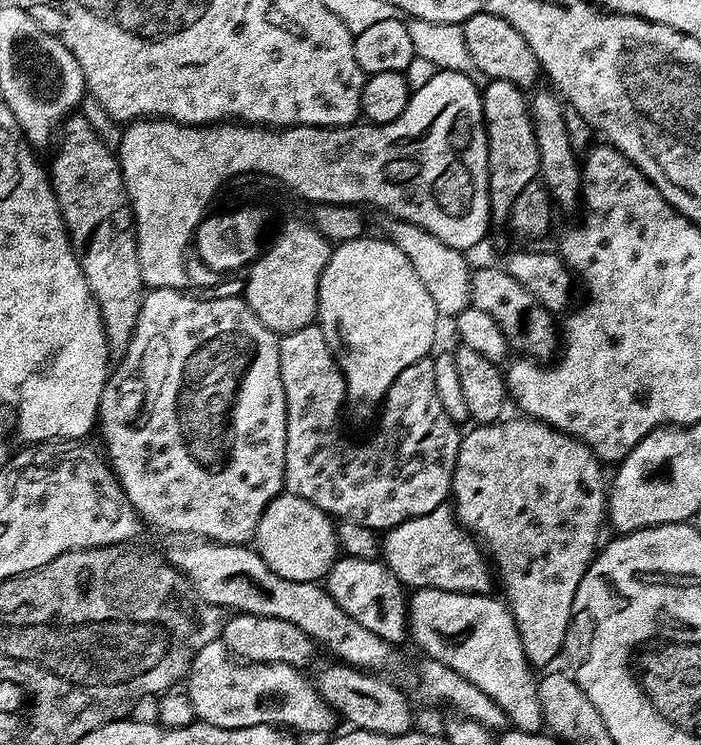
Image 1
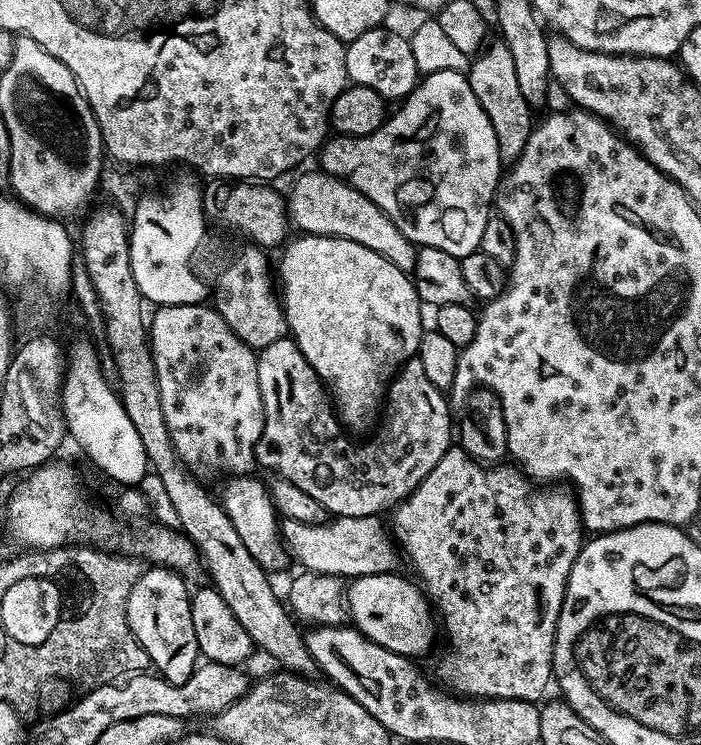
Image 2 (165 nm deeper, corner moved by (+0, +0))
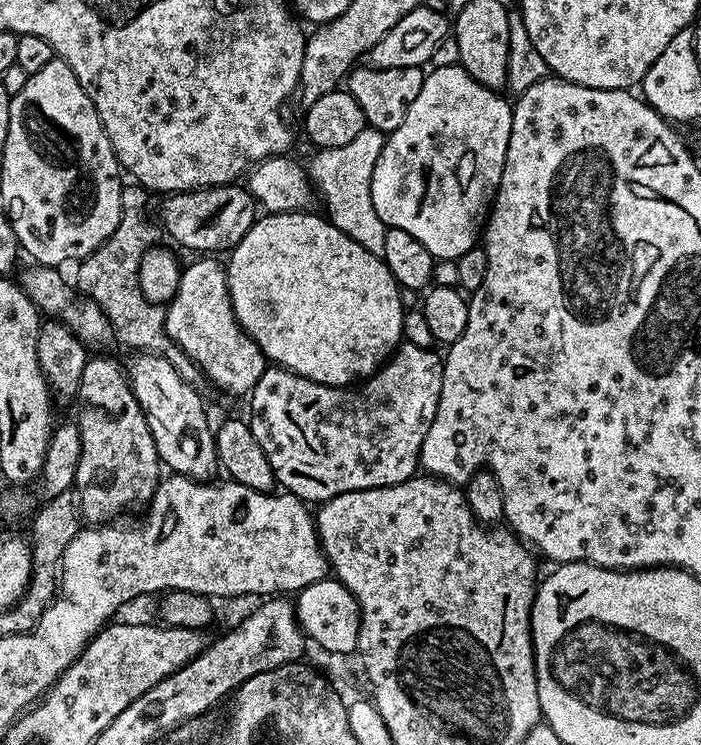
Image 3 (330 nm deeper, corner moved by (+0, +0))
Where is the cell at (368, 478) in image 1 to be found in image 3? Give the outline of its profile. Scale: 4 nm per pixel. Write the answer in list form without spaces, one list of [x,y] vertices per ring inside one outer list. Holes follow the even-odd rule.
[[[407,342],[401,343],[384,367],[359,386],[319,384],[288,368],[265,367],[250,393],[250,423],[254,438],[258,438],[258,446],[262,446],[270,462],[275,483],[305,502],[323,502],[338,494],[385,488],[411,480],[418,472],[420,447],[426,438],[426,430],[430,430],[430,422],[434,422],[438,410],[443,373],[441,353]]]

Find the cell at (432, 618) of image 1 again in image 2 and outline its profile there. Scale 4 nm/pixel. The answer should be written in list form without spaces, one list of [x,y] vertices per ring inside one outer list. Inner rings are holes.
[[[383,572],[355,577],[346,588],[346,616],[351,627],[370,638],[370,642],[378,642],[378,646],[399,656],[417,658],[431,650],[436,636],[438,640],[438,624],[423,587],[400,575]]]

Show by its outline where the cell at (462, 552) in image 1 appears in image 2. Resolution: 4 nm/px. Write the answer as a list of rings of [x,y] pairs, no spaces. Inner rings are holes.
[[[337,516],[322,524],[303,524],[293,520],[284,520],[282,536],[290,549],[293,561],[300,563],[305,572],[330,574],[341,578],[355,578],[396,572],[398,548],[380,516]]]

